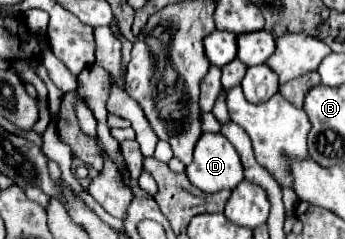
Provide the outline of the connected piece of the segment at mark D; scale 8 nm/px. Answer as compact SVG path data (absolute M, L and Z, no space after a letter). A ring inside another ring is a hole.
M204 132L200 136L200 140L194 148L194 160L192 160L192 164L186 166L186 174L188 174L190 182L204 192L220 192L224 188L234 190L234 186L238 186L238 182L244 180L240 156L234 150L234 146L222 134L210 134L210 132Z

